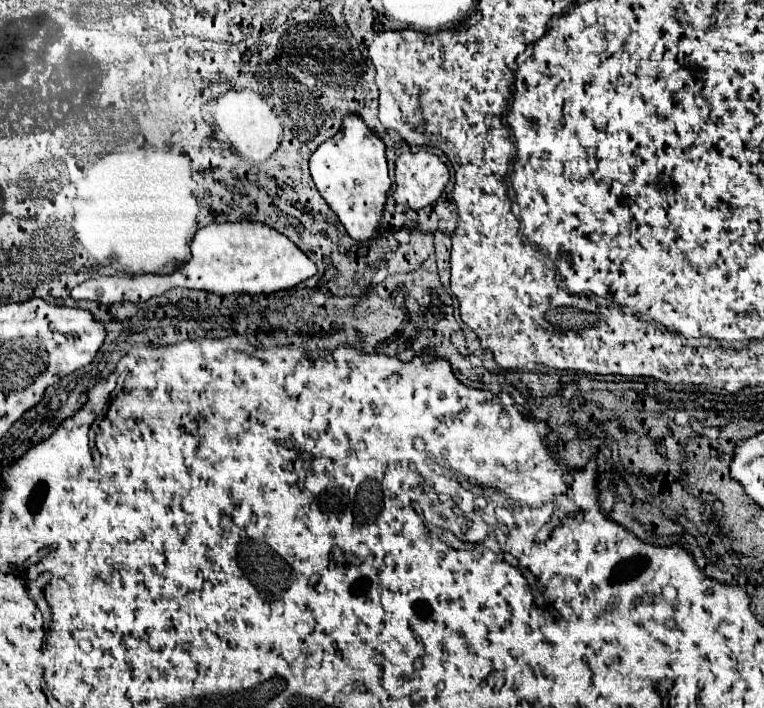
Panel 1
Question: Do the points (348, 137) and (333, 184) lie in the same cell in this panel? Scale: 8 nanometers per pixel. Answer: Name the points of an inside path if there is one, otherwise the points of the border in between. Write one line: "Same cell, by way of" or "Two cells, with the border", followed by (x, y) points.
Same cell, by way of (343, 161)

